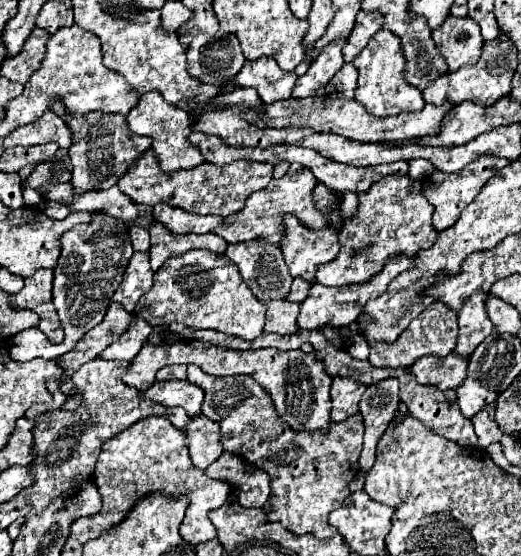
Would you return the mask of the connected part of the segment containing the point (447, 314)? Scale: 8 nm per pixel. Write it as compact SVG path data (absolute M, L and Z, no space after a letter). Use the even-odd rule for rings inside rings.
M442 301L432 303L428 309L424 309L412 323L402 331L402 335L392 343L376 343L370 347L370 357L368 361L374 367L410 367L414 361L418 361L424 355L434 355L434 357L446 357L448 353L454 351L458 339L458 323L456 323L456 311L450 307L444 307Z

